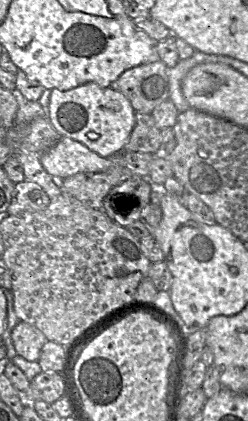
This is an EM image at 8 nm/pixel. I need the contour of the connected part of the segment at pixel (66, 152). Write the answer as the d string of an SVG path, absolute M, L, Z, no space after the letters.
M61 137L40 160L50 175L63 179L78 173L104 172L114 165L113 158L102 157L69 137Z

